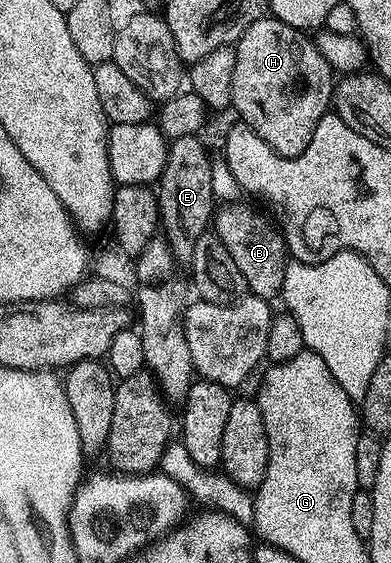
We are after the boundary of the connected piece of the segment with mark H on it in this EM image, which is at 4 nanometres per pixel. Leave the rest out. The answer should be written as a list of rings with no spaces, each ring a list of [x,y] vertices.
[[[275,18],[255,20],[236,41],[236,61],[234,62],[234,86],[232,87],[232,108],[239,119],[266,146],[270,146],[280,156],[297,156],[310,146],[314,126],[330,111],[334,100],[334,69],[328,65],[326,58],[318,50],[315,39],[301,29],[290,26]]]

